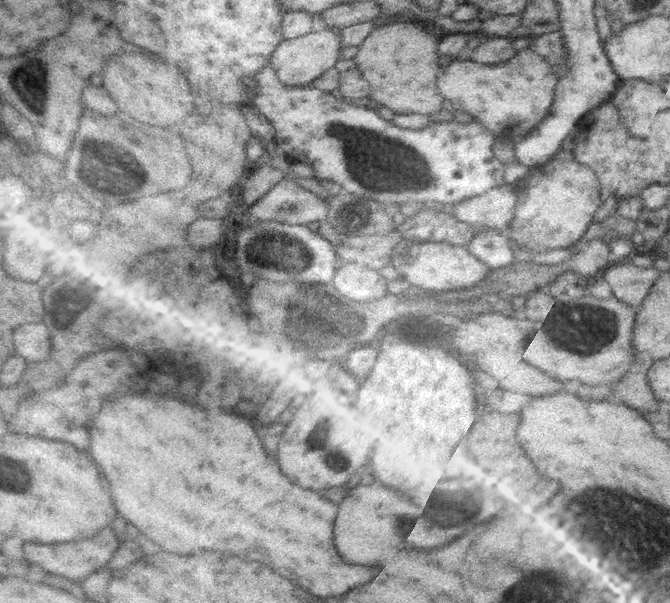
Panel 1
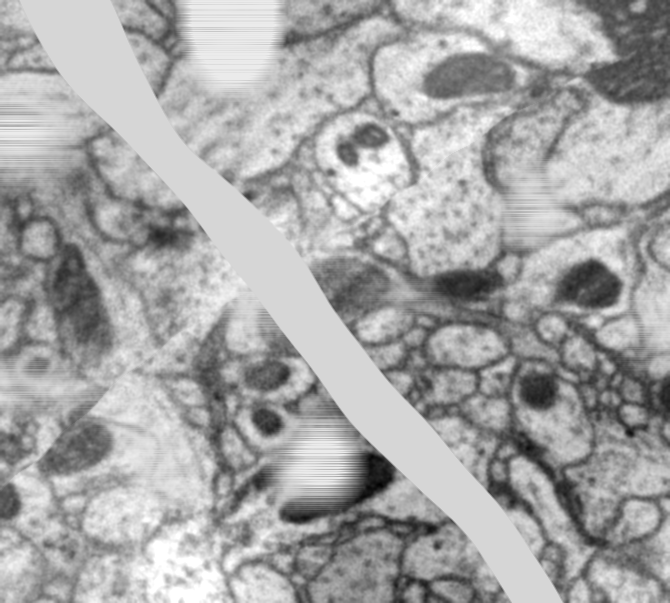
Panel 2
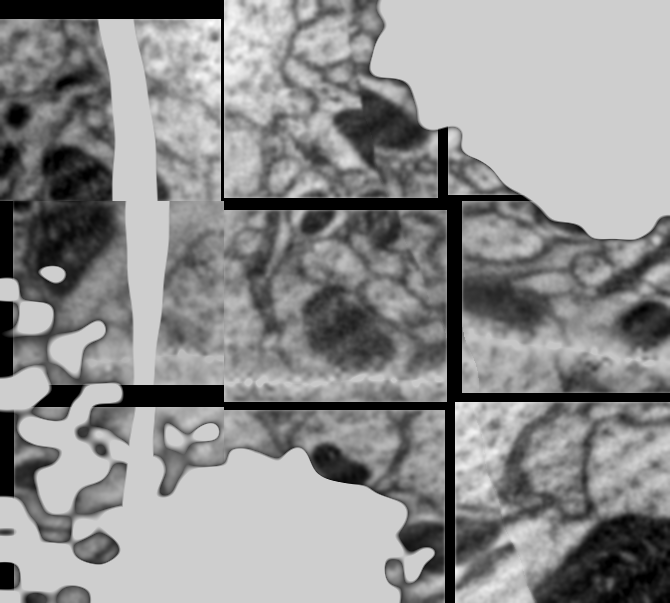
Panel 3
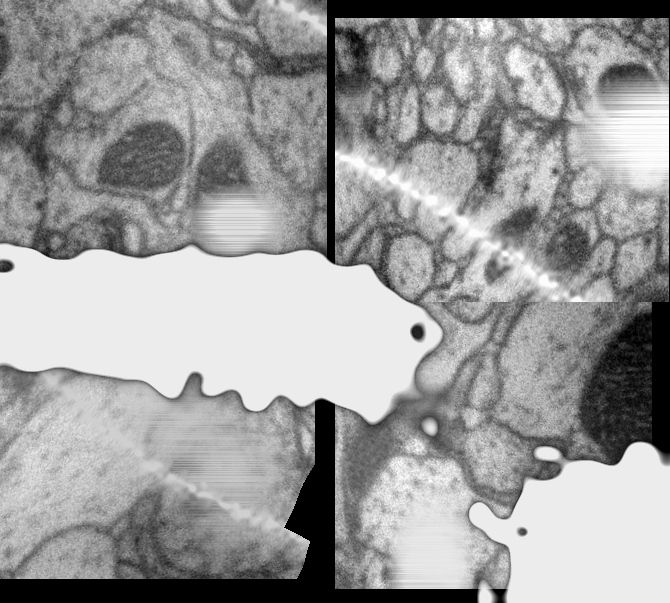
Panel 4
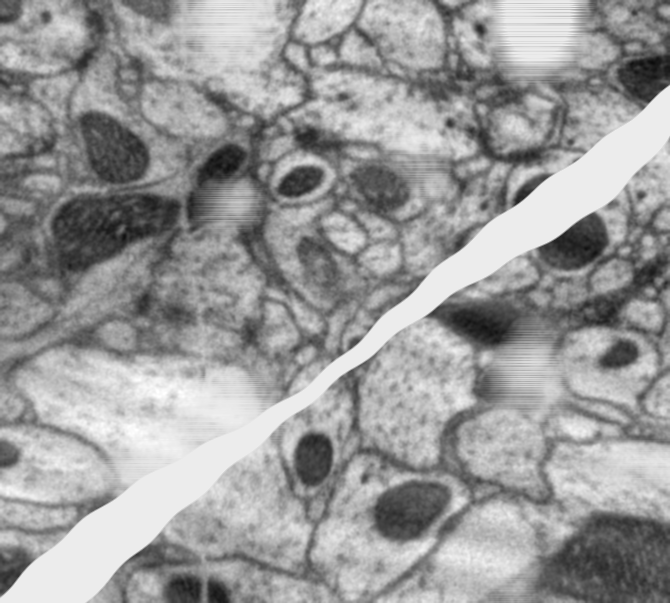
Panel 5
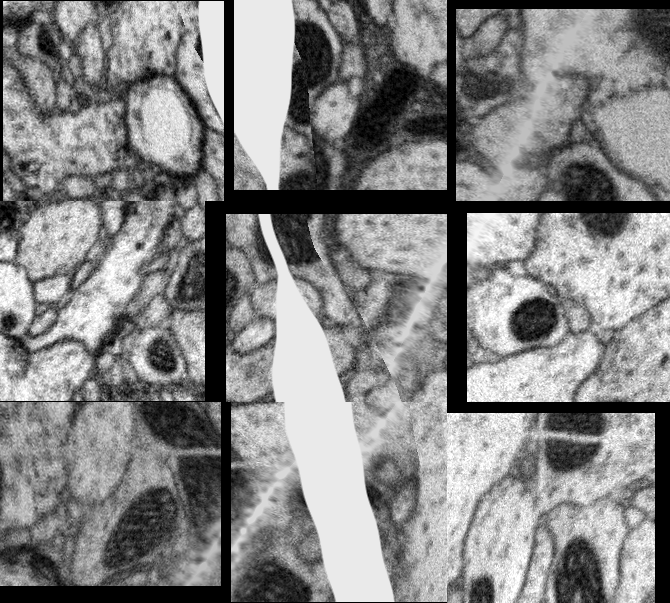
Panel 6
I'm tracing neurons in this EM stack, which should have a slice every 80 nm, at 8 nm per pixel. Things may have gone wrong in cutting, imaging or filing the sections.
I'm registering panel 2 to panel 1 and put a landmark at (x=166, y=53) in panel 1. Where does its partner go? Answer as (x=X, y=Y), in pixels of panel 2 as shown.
(x=132, y=560)

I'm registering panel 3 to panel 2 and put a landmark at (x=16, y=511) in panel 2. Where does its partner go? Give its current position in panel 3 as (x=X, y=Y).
(x=32, y=106)

